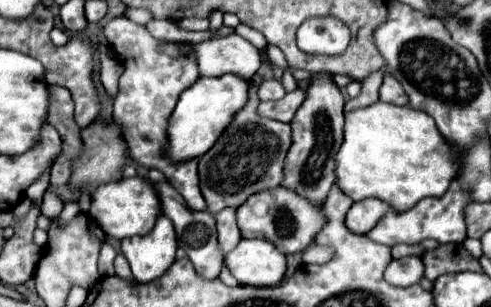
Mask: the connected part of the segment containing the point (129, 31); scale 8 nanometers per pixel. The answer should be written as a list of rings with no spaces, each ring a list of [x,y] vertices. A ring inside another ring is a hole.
[[[126,17],[112,19],[104,35],[118,57],[124,57],[124,73],[120,77],[118,95],[114,99],[114,119],[124,125],[124,135],[130,147],[130,157],[146,169],[160,169],[166,175],[166,181],[184,197],[190,209],[204,211],[206,203],[198,187],[198,159],[190,161],[168,161],[162,151],[168,141],[168,119],[178,103],[182,91],[196,83],[198,65],[194,59],[170,59],[168,55],[160,53],[156,41],[144,25],[138,25]]]

